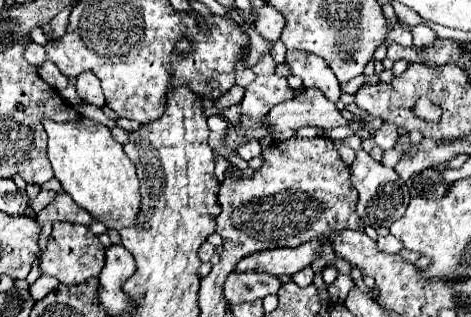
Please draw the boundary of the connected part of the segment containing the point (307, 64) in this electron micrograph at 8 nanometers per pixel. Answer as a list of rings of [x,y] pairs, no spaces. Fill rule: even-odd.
[[[288,50],[286,64],[290,66],[292,74],[302,76],[304,88],[320,88],[328,100],[332,102],[340,100],[338,80],[334,78],[334,72],[326,66],[326,62],[320,56],[308,54],[304,50]]]

